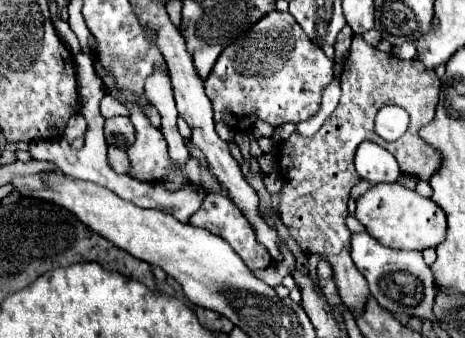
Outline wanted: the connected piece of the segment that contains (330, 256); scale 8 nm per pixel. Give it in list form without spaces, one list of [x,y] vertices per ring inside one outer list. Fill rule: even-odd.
[[[354,36],[350,56],[344,62],[340,84],[342,98],[332,116],[322,124],[322,128],[314,136],[306,138],[294,132],[288,140],[276,146],[276,162],[284,178],[278,212],[290,236],[300,244],[300,248],[306,254],[318,252],[332,266],[334,282],[338,286],[342,304],[348,310],[360,312],[370,294],[364,276],[352,264],[352,232],[346,226],[346,202],[350,198],[352,186],[360,182],[360,176],[354,170],[356,148],[364,140],[380,144],[394,154],[404,174],[412,174],[418,180],[430,180],[440,170],[442,156],[418,136],[418,130],[430,124],[434,118],[440,96],[440,80],[434,70],[424,70],[420,62],[404,62],[392,54],[384,54],[378,48],[370,46],[362,36]],[[388,104],[396,104],[410,114],[410,126],[406,134],[394,142],[386,142],[374,132],[374,116],[382,106]]]

